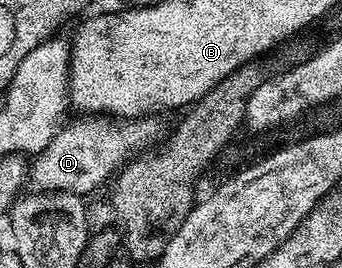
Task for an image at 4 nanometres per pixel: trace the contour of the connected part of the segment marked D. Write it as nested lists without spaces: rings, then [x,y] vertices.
[[[92,113],[76,118],[76,122],[62,125],[51,142],[44,147],[44,150],[34,155],[27,172],[29,184],[30,186],[32,184],[31,188],[34,191],[38,193],[69,192],[82,198],[86,197],[106,181],[107,184],[131,159],[152,149],[155,146],[153,144],[165,132],[160,122],[162,119],[157,116],[142,116],[139,119],[123,120],[118,117],[106,116],[104,113]]]

